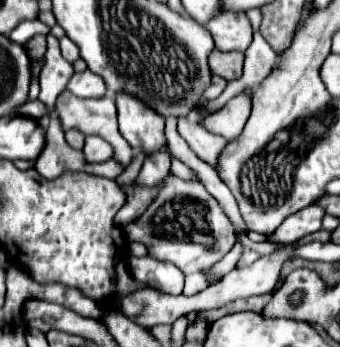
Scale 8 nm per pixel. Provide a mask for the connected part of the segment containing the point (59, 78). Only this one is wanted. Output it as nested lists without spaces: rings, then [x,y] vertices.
[[[49,34],[47,36],[45,64],[43,64],[43,70],[39,74],[39,82],[41,82],[39,100],[45,104],[47,110],[53,108],[55,98],[65,90],[71,76],[73,76],[73,66],[61,56],[59,40]]]

